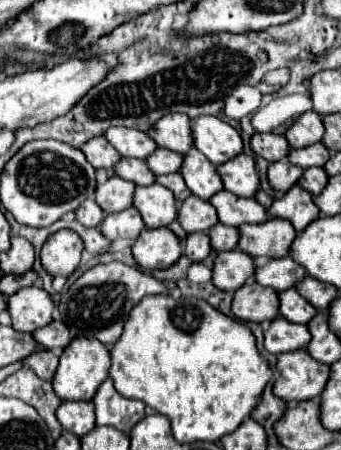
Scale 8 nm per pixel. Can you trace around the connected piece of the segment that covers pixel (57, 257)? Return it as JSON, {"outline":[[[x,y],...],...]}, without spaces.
{"outline":[[[62,229],[48,237],[48,241],[40,251],[40,261],[42,261],[42,267],[52,277],[58,277],[58,275],[68,277],[80,265],[82,251],[84,251],[84,243],[76,237],[76,233]]]}

